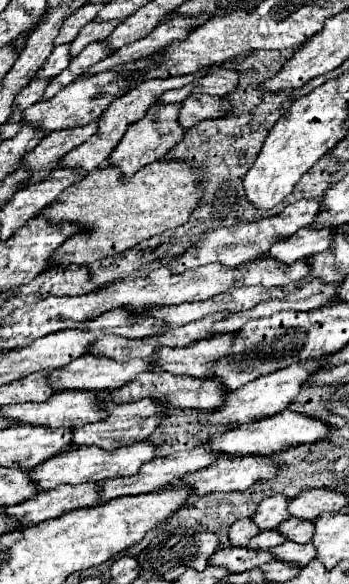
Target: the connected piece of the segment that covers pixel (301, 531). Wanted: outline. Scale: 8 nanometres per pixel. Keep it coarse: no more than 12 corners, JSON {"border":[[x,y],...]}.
{"border":[[285,520],[277,530],[291,542],[309,542],[311,522]]}

